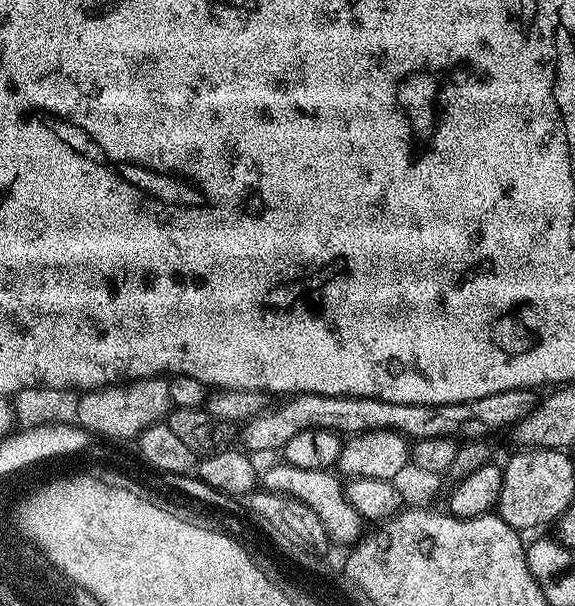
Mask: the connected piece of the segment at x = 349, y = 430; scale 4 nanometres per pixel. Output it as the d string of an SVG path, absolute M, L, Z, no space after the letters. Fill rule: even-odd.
M531 389L507 390L506 392L494 392L494 396L482 396L473 402L459 402L458 404L394 404L390 400L378 400L377 398L347 398L346 396L326 396L325 394L298 394L283 399L281 406L269 405L260 414L243 423L239 445L249 455L264 454L267 450L283 451L286 440L298 436L298 432L307 430L332 430L341 436L355 436L374 432L375 430L394 430L409 439L421 438L450 438L459 435L459 430L468 430L472 422L477 422L484 430L500 430L503 426L515 427L530 411L535 408L538 398Z

